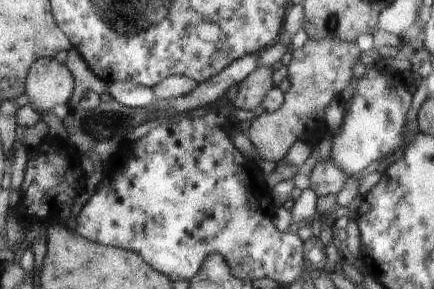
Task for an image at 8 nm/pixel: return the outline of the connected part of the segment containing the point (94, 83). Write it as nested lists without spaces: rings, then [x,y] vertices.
[[[71,48],[66,57],[66,67],[70,69],[75,79],[75,96],[71,99],[69,105],[76,106],[85,97],[86,93],[94,92],[99,96],[105,93],[107,85],[94,76],[83,58]]]

